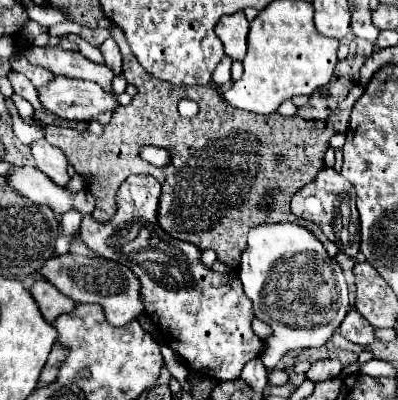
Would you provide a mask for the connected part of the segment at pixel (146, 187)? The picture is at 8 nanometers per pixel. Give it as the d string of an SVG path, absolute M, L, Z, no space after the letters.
M129 175L117 191L115 197L117 211L111 217L111 221L99 223L91 215L83 217L81 239L99 257L123 263L139 277L147 315L159 327L159 331L169 341L169 347L177 353L177 357L183 359L189 373L207 375L217 381L237 379L245 363L259 357L259 353L263 351L263 341L251 329L251 319L253 319L251 301L245 297L237 277L233 277L231 273L215 273L211 269L205 269L201 265L201 251L195 245L179 241L161 229L161 225L157 223L159 197L161 197L161 185L157 179L149 175Z

